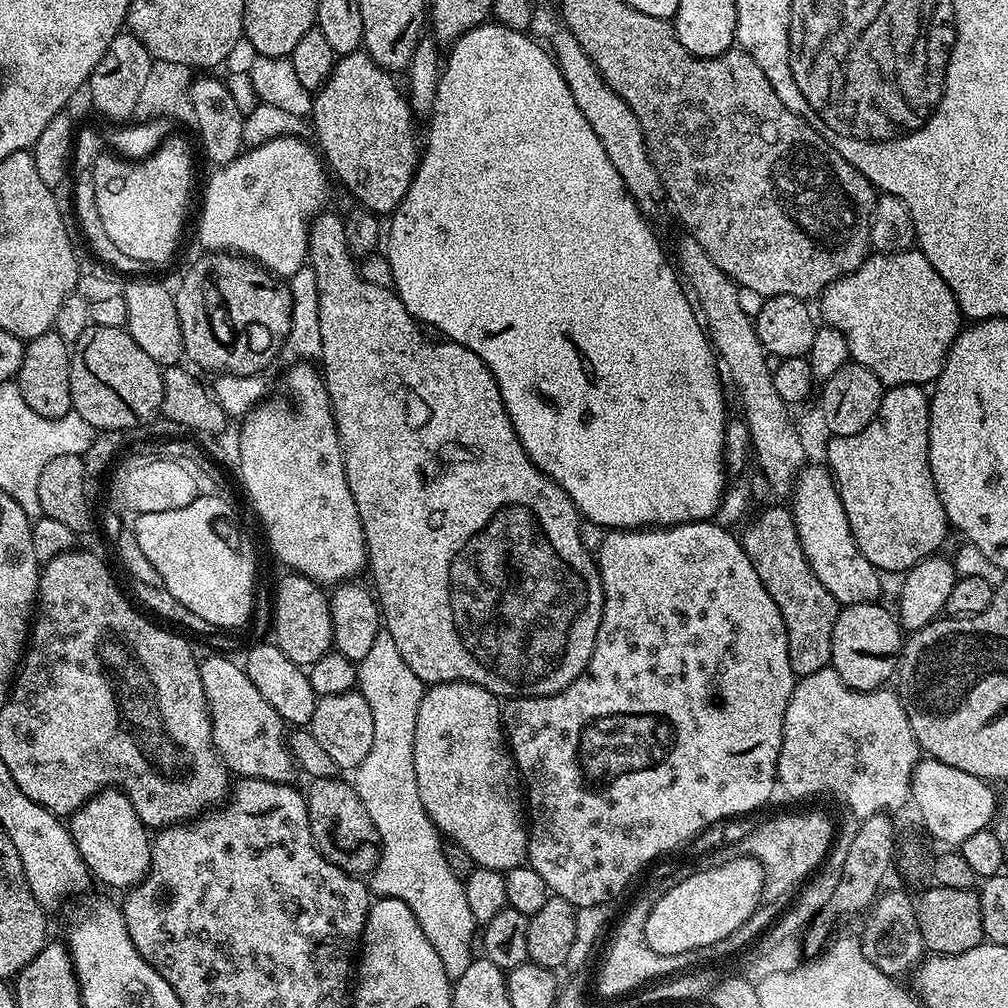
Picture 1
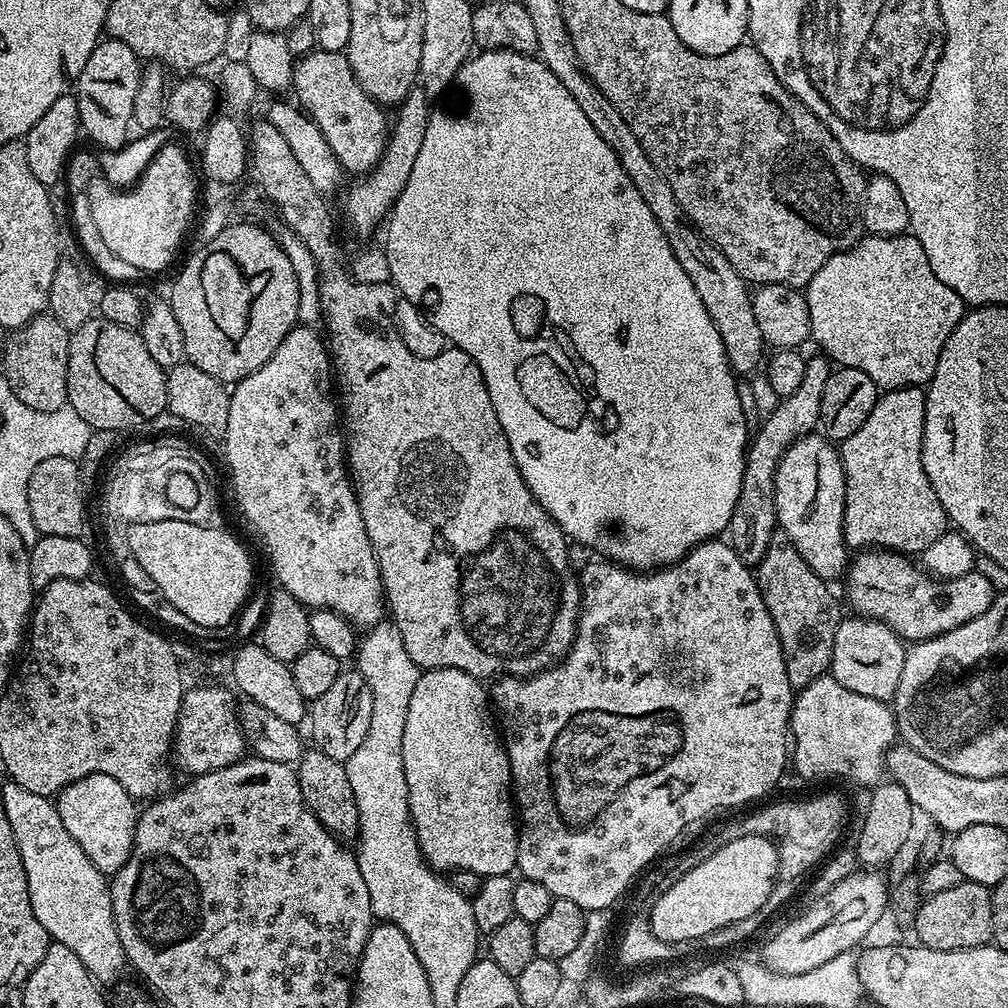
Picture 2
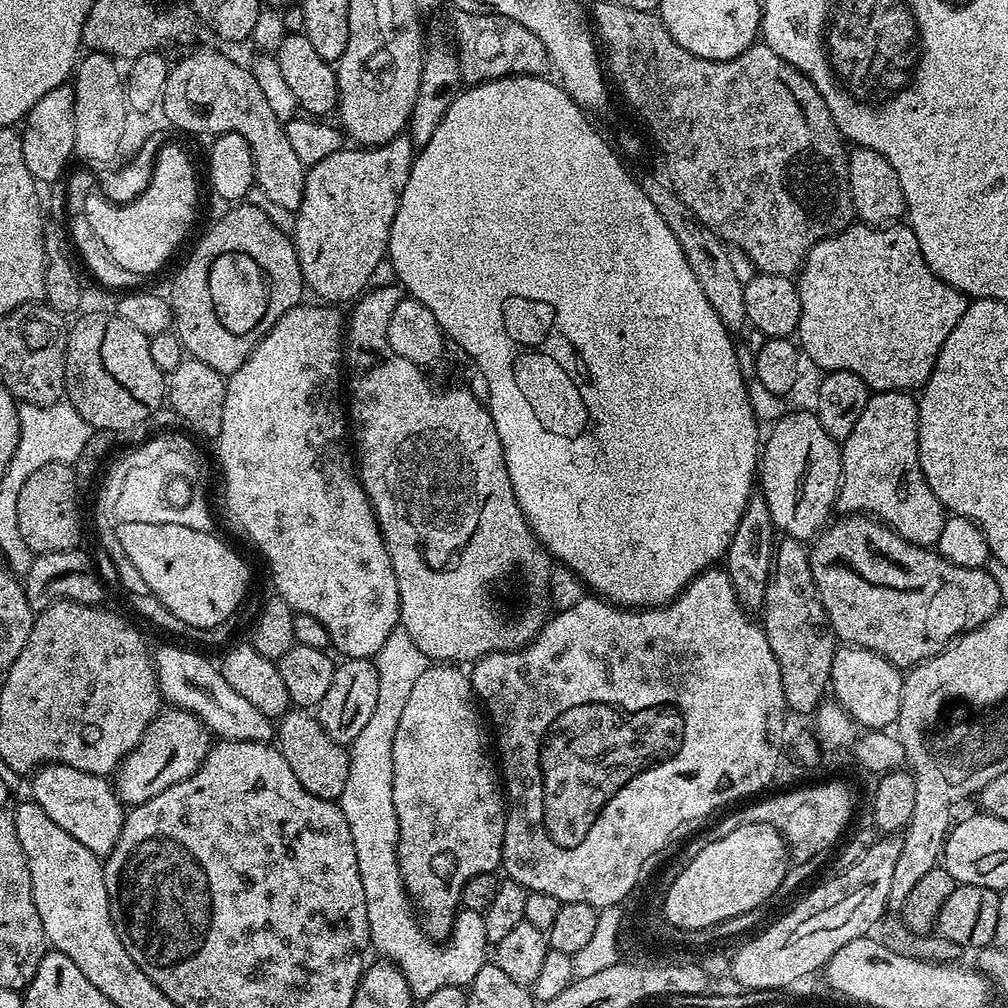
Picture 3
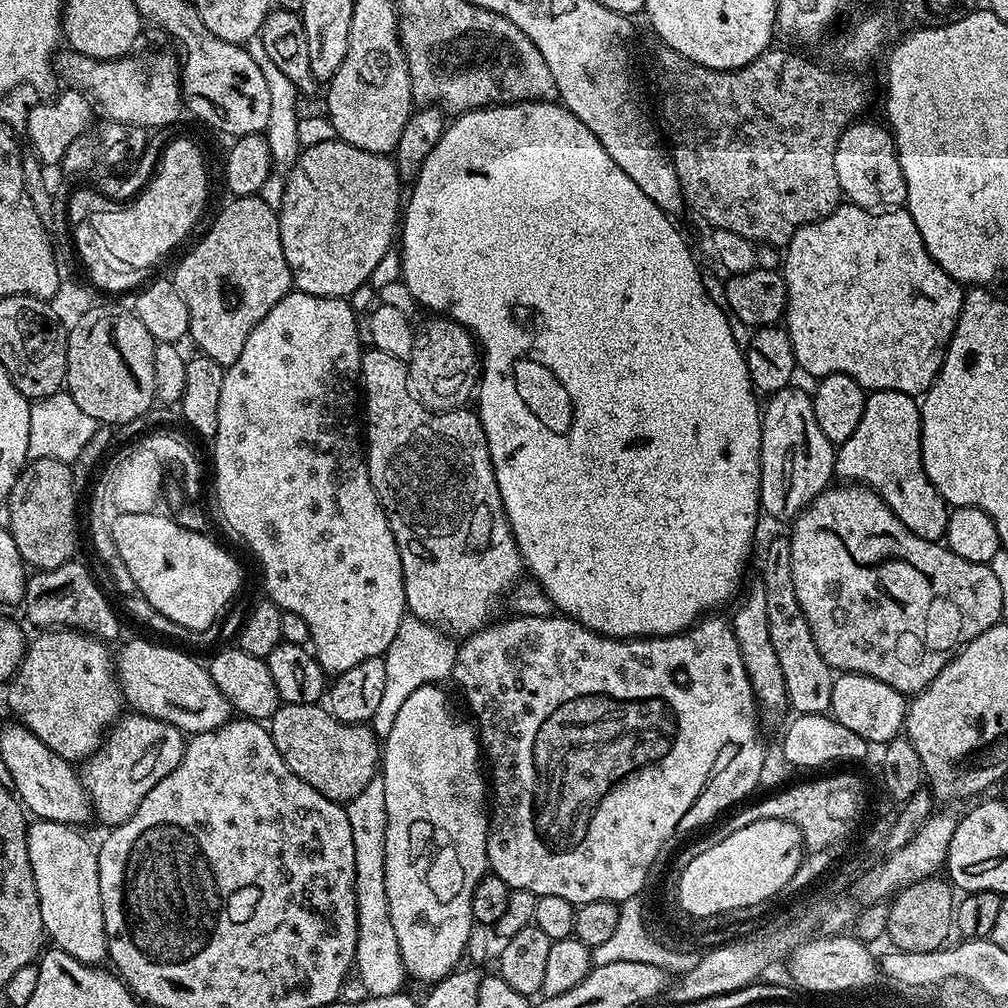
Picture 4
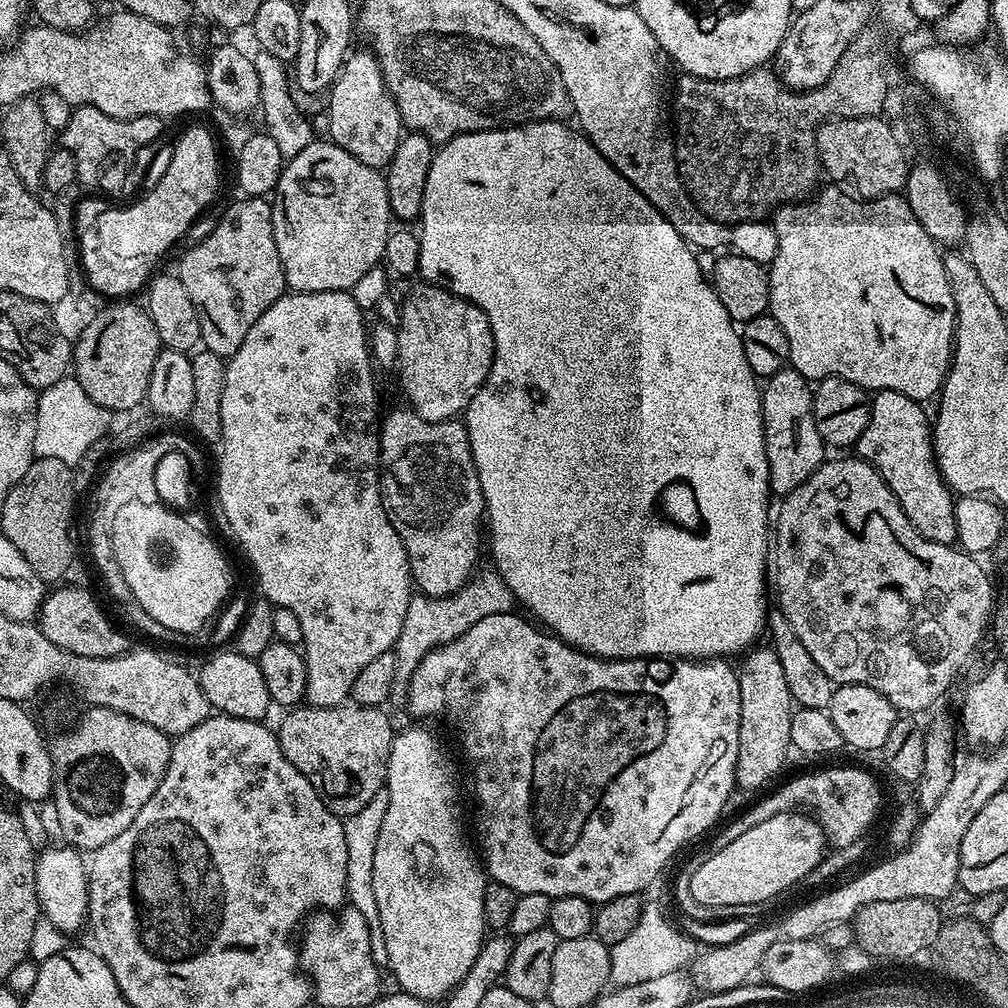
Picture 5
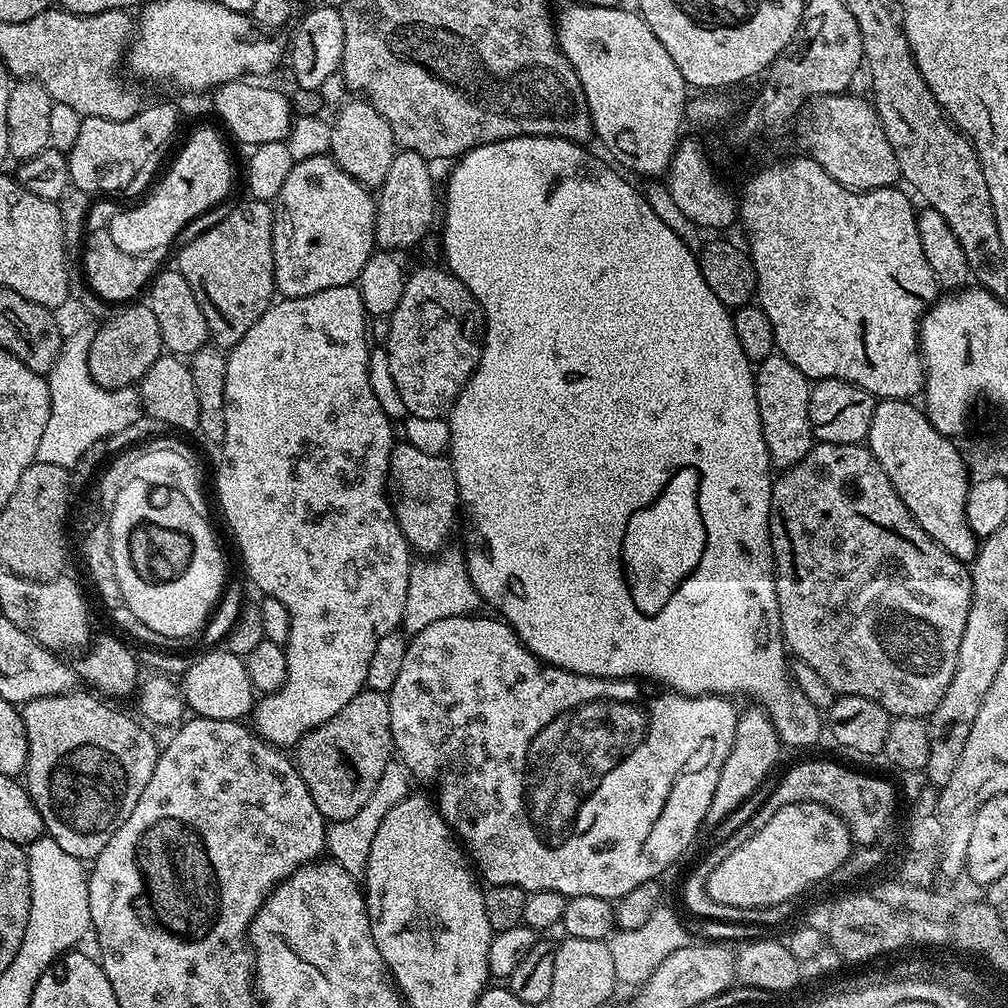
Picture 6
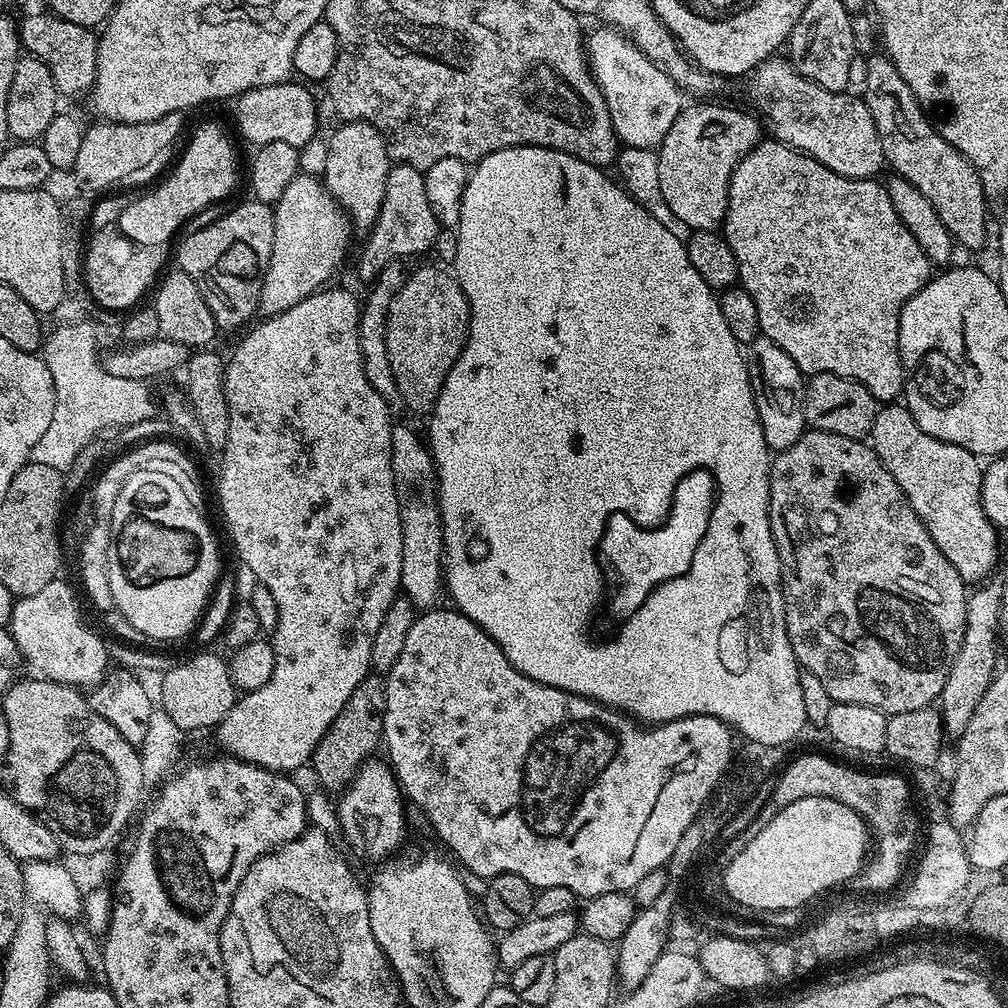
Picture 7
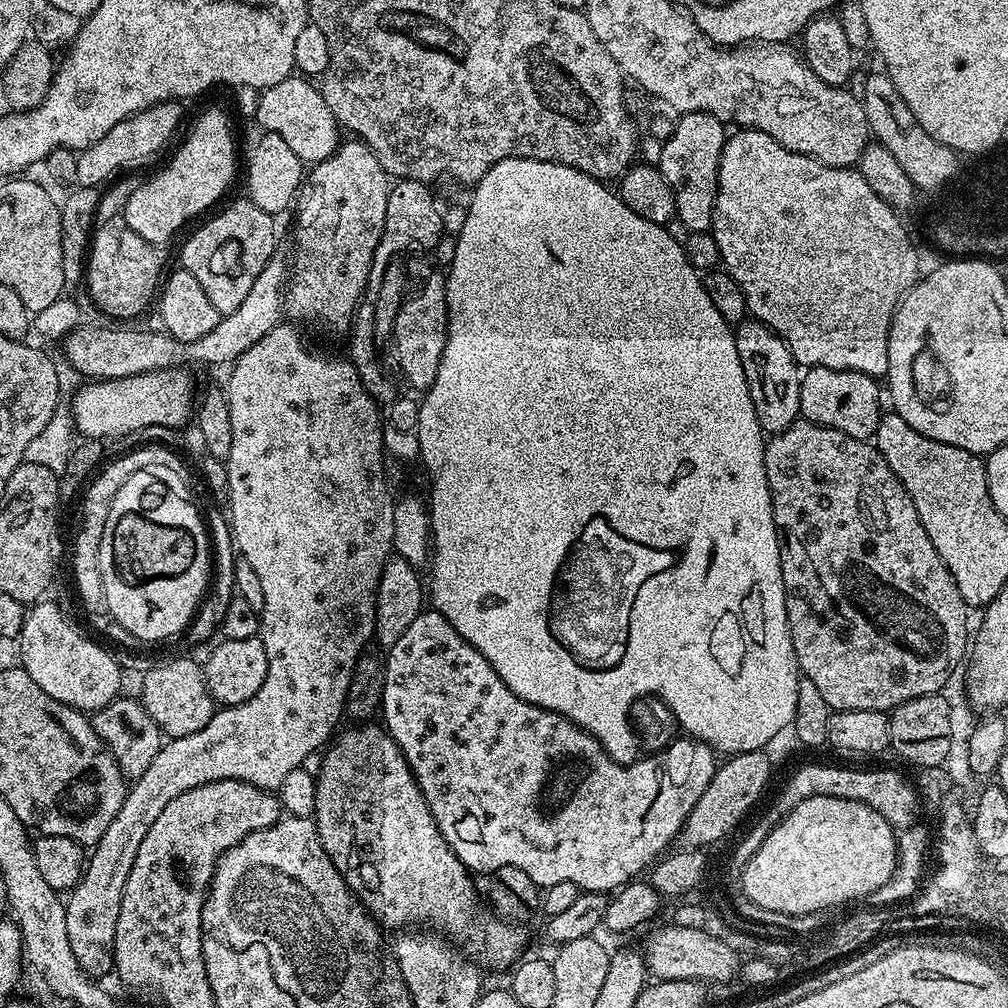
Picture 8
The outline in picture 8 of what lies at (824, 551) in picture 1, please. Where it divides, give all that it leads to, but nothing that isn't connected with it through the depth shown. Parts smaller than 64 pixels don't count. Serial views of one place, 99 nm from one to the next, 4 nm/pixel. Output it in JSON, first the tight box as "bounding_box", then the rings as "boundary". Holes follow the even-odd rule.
{"bounding_box":[734,319,801,434],"boundary":[[[745,319],[743,324],[735,325],[734,331],[738,346],[738,358],[742,358],[742,370],[746,374],[746,386],[750,386],[750,398],[754,402],[754,414],[758,414],[761,428],[768,434],[786,430],[791,424],[795,424],[800,416],[801,365],[797,364],[795,358],[790,354],[784,339],[777,332],[771,332],[761,320]]]}

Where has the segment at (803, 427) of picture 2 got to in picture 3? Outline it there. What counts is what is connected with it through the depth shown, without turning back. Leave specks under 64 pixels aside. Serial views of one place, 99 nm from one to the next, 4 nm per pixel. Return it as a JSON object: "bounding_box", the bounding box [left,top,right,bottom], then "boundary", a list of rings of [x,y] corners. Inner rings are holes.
{"bounding_box":[726,494,778,610],"boundary":[[[753,494],[746,502],[746,510],[742,510],[742,518],[738,518],[738,530],[734,530],[734,538],[730,538],[726,571],[736,591],[736,598],[744,610],[763,609],[766,582],[770,582],[772,557],[778,543],[778,529],[770,518],[770,506],[766,506],[766,498],[762,494]]]}

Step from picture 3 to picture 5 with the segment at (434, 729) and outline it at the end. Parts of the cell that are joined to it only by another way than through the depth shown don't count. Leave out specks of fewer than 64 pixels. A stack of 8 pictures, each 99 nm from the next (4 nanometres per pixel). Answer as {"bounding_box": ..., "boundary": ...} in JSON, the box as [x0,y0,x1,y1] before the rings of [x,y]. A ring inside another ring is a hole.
{"bounding_box":[374,728,486,1002],"boundary":[[[404,728],[395,733],[390,746],[390,758],[388,759],[388,778],[386,781],[386,818],[382,818],[382,830],[378,830],[378,846],[374,846],[374,902],[378,904],[378,922],[380,930],[378,935],[384,940],[386,946],[386,968],[392,971],[392,976],[397,980],[399,991],[409,992],[420,1000],[429,1002],[443,1001],[449,992],[462,982],[466,976],[466,970],[474,966],[474,958],[478,958],[478,950],[484,945],[486,939],[486,925],[484,911],[482,910],[482,898],[486,883],[486,872],[482,867],[479,855],[468,845],[464,837],[464,824],[460,821],[460,788],[456,785],[456,772],[440,745],[440,740],[428,728]]]}

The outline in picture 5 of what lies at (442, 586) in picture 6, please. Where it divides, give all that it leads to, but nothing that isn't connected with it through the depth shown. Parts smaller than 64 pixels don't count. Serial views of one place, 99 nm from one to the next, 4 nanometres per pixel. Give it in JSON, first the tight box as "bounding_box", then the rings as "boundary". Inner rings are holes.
{"bounding_box":[396,570,517,682],"boundary":[[[495,570],[473,575],[458,591],[449,596],[425,596],[413,594],[410,606],[406,606],[406,618],[402,618],[402,634],[396,639],[396,679],[406,682],[414,674],[418,662],[427,652],[466,634],[474,622],[490,618],[490,614],[506,614],[517,607],[516,596]]]}

